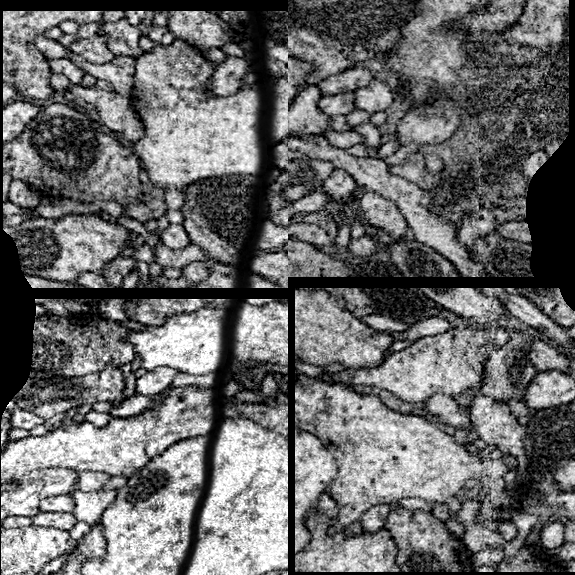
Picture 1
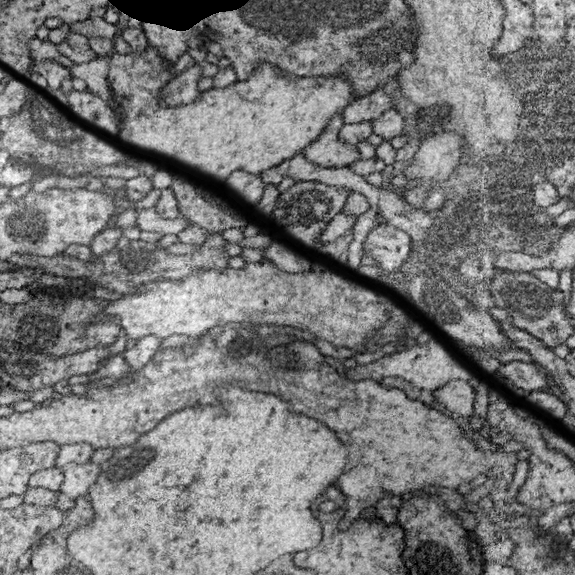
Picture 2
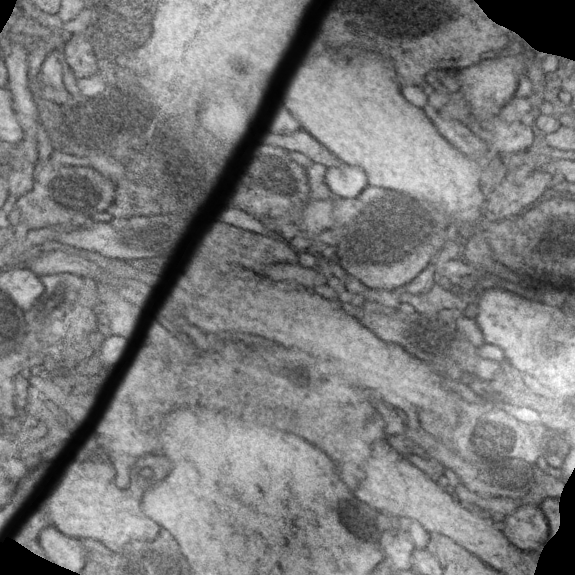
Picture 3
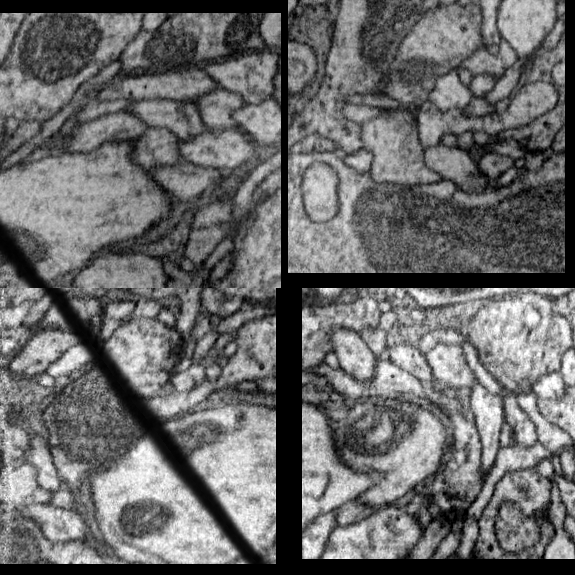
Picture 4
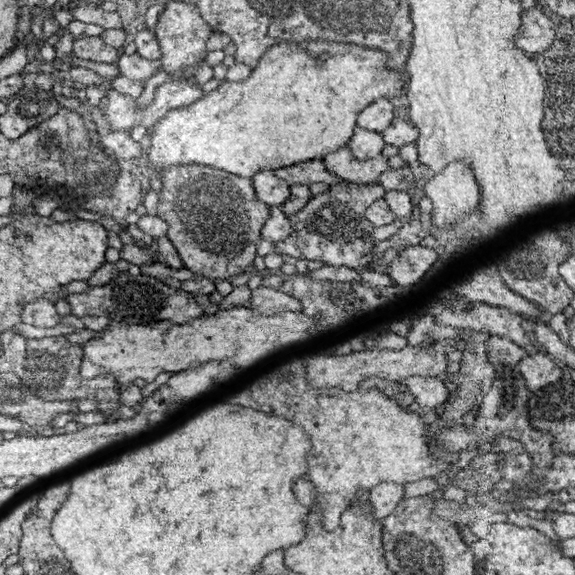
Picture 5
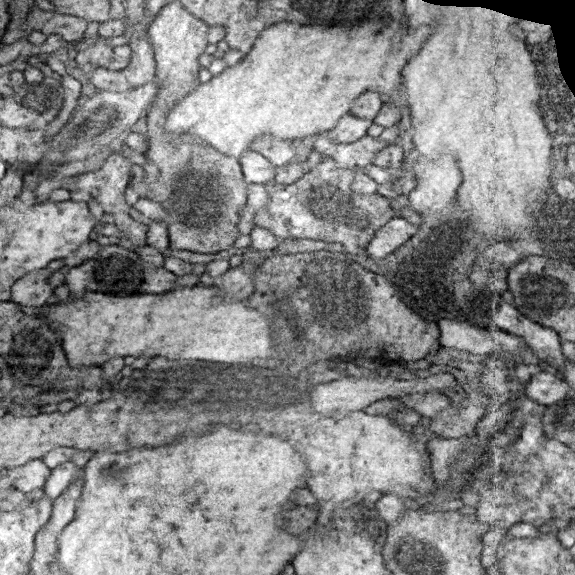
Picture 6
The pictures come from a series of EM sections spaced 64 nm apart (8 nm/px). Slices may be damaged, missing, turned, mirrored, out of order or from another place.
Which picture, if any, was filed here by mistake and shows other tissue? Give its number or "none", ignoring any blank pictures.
4

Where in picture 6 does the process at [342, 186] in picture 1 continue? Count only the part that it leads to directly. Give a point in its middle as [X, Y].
[364, 185]

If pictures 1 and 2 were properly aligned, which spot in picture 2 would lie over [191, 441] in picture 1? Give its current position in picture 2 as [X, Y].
[182, 414]

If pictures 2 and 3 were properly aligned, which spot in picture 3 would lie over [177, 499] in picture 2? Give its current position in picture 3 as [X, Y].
[293, 530]

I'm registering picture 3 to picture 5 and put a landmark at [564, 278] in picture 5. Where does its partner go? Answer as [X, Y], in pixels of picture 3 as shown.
[24, 193]

